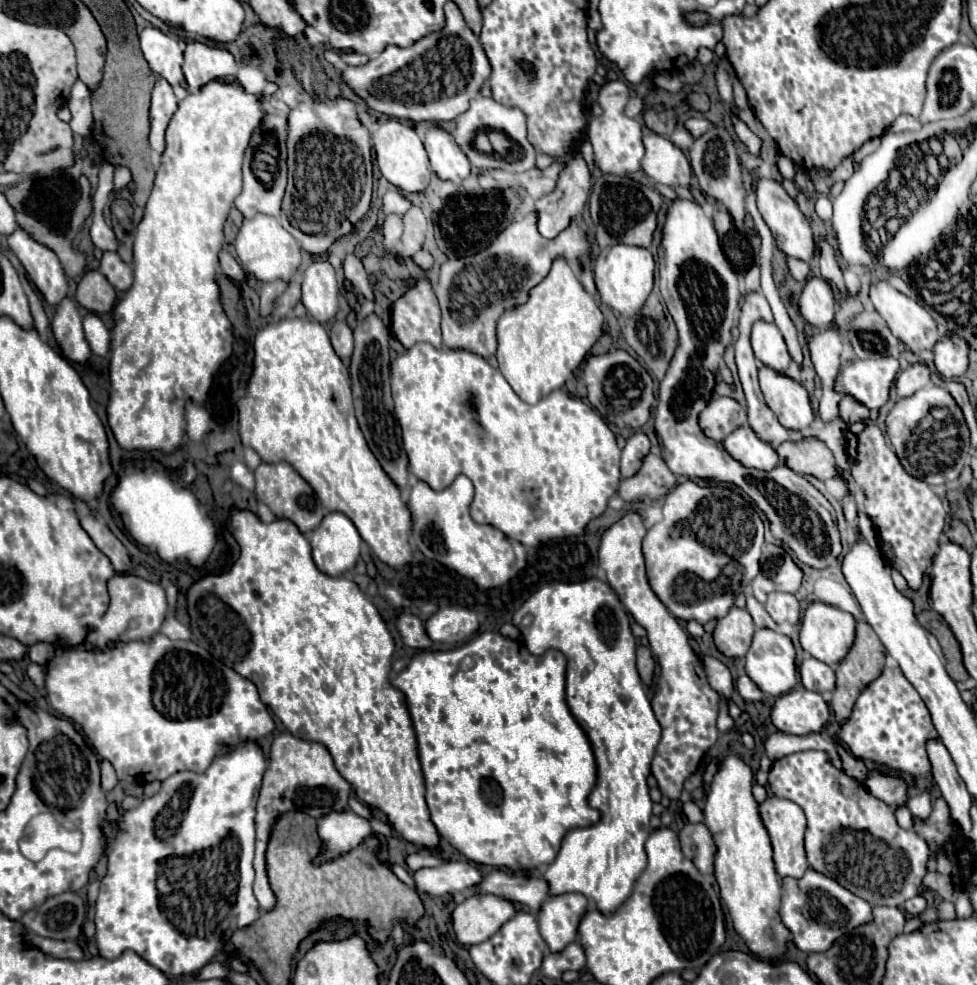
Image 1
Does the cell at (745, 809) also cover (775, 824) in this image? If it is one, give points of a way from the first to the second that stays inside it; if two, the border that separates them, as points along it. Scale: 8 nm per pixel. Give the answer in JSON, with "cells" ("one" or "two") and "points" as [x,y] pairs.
{"cells":"two","points":[[759,803],[757,811],[760,813],[761,823],[764,824],[765,831],[768,831],[769,843],[771,843],[773,850],[773,863],[775,864]]}

